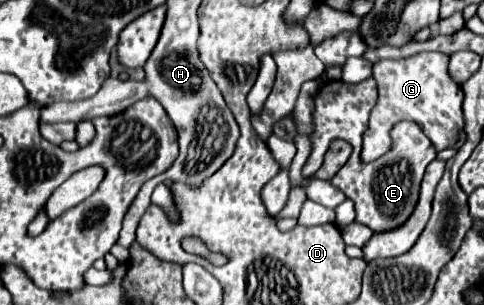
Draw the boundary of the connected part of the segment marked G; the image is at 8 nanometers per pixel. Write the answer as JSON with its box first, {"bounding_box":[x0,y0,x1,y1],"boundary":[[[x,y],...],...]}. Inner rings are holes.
{"bounding_box":[362,51,466,163],"boundary":[[[430,51],[406,59],[388,59],[374,65],[374,75],[380,89],[380,99],[370,115],[370,125],[364,135],[362,161],[372,163],[380,159],[392,145],[390,131],[400,121],[414,121],[428,135],[436,151],[446,147],[462,147],[466,141],[462,117],[462,89],[448,75],[448,55]]]}

